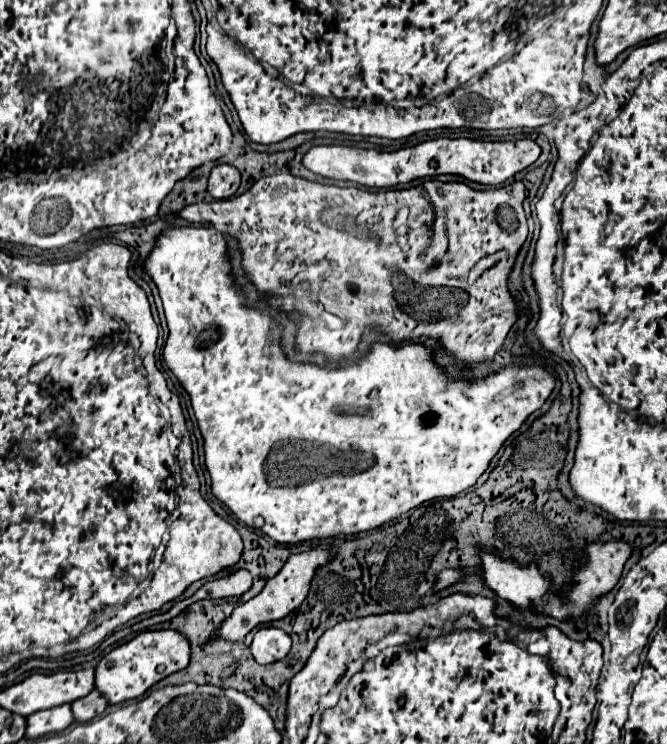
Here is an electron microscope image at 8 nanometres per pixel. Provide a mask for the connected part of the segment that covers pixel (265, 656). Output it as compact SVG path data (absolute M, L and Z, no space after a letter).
M264 626L254 634L252 640L252 656L258 664L272 664L282 660L290 652L290 636L278 628Z

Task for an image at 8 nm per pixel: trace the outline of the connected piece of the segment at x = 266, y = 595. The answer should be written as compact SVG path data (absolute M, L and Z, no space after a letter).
M314 548L314 550L302 552L302 554L292 554L286 560L286 564L282 566L282 570L264 586L264 590L256 598L248 600L246 604L240 604L232 612L230 620L226 620L226 624L222 624L222 628L220 628L220 636L224 640L244 640L244 636L250 630L254 630L256 626L260 626L260 622L274 622L274 620L280 620L280 618L288 616L290 612L294 612L306 600L306 596L310 592L310 582L312 582L316 570L320 566L330 564L334 560L334 556L336 556L334 552L322 550L322 548Z

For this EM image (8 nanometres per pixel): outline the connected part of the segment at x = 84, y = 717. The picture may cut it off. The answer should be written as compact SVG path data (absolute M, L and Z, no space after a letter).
M98 690L90 692L90 696L84 696L82 700L76 700L72 704L72 712L78 722L90 722L96 716L100 716L106 708L108 708L108 700Z

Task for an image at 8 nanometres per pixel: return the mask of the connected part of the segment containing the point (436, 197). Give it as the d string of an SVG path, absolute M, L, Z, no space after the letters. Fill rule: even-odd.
M274 174L274 176L264 176L264 178L260 178L260 180L258 180L248 192L244 192L242 196L236 196L236 198L232 198L232 200L214 200L214 202L210 202L210 204L190 204L190 206L186 206L186 208L180 212L180 216L182 216L184 220L192 222L192 224L212 226L212 228L220 230L220 232L226 234L226 236L234 236L234 238L240 242L240 248L242 248L242 254L244 254L242 266L244 266L248 278L250 278L250 280L256 284L256 288L262 290L262 292L264 292L264 290L277 290L279 288L289 292L290 283L294 280L298 272L309 272L313 275L313 279L321 279L321 287L315 299L315 303L313 303L313 295L310 293L311 284L309 280L304 280L296 286L293 291L295 295L289 294L289 298L279 298L279 305L283 305L279 307L295 319L298 324L303 323L302 321L307 317L307 313L319 315L323 310L335 314L343 320L343 307L348 307L348 320L346 320L346 326L344 326L342 330L339 332L326 332L324 338L320 338L322 334L318 334L318 338L308 336L308 334L302 334L300 340L298 340L298 350L300 350L300 352L314 352L314 350L318 350L318 352L324 352L330 360L336 360L336 358L340 358L340 356L350 356L350 354L358 348L360 336L362 336L362 332L364 332L366 328L382 328L382 330L384 330L386 334L390 334L394 340L396 340L396 336L398 336L398 338L422 338L422 336L424 336L424 338L438 338L440 344L444 346L444 350L446 350L450 356L454 356L458 362L470 362L470 364L472 364L472 362L492 360L494 354L502 348L502 342L504 342L504 338L508 336L510 328L512 328L514 322L518 320L518 308L516 308L514 298L512 298L512 294L510 294L510 290L508 290L508 276L510 276L510 272L512 272L512 266L514 266L514 262L516 262L516 256L518 256L522 244L524 244L526 238L528 238L528 224L526 224L526 216L524 216L522 204L524 204L524 184L522 184L522 182L514 182L514 184L502 186L502 188L490 188L490 190L478 192L478 190L468 188L464 182L446 182L446 184L442 184L442 182L438 182L438 180L428 180L428 182L420 184L420 186L416 186L416 188L408 188L408 190L368 192L368 190L358 190L358 188L340 188L340 186L316 184L316 182L310 182L310 180L306 180L306 178L298 178L298 176L292 176L292 174ZM370 198L382 198L382 200L380 200L380 202L382 202L382 210L398 210L398 208L402 208L402 206L408 206L410 210L422 210L422 208L426 206L426 202L428 202L428 204L432 206L432 210L434 210L434 218L436 218L436 220L434 220L434 226L432 226L432 232L430 232L430 240L422 240L420 234L414 234L414 236L412 236L412 234L408 234L408 232L406 232L406 234L404 234L404 232L398 232L398 230L394 228L394 220L392 220L392 230L390 230L390 234L388 234L388 224L390 224L390 220L384 222L384 220L386 220L384 214L378 214L378 216L372 216L372 218L370 218L370 202L372 202ZM370 224L374 226L374 230L368 228ZM360 236L364 236L364 238L370 236L370 238L374 238L374 240L372 240L372 244L358 244L358 238L360 238ZM486 260L490 260L490 266L488 266L482 274L470 276L470 274L474 272L474 268L476 268L478 264L486 262Z

